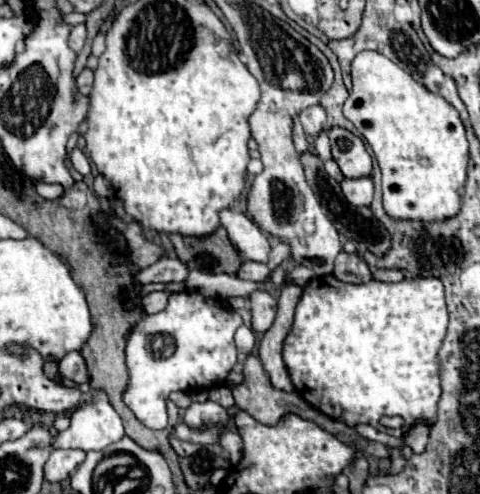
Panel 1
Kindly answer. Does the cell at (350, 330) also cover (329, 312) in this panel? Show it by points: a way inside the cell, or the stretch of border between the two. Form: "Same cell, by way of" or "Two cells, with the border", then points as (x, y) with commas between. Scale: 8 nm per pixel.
Same cell, by way of (343, 317)

